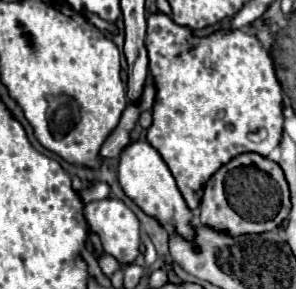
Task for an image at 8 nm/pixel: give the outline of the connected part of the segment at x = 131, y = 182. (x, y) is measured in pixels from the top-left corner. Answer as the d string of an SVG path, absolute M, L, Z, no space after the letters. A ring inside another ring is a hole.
M142 140L130 142L122 152L120 152L120 164L118 164L118 178L120 178L120 186L124 188L124 192L150 216L158 218L160 222L172 224L174 230L184 236L184 238L194 238L192 226L190 226L190 218L192 212L188 210L180 190L176 188L176 182L168 170L168 166L164 164L162 156L148 144Z

